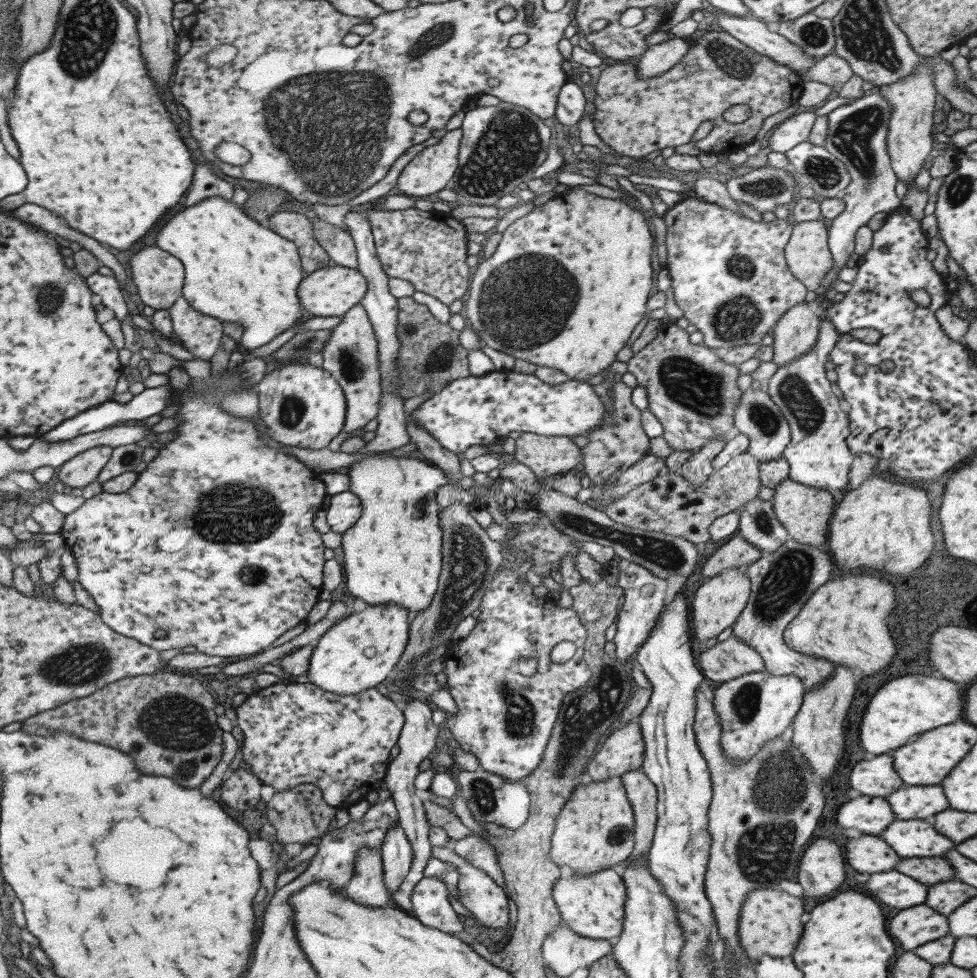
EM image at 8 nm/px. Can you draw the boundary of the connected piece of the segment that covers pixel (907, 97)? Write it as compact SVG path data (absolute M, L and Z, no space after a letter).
M919 63L911 75L897 79L894 84L880 86L876 94L880 94L891 106L891 117L887 121L885 137L891 169L895 172L897 180L906 184L911 183L919 175L919 169L923 164L928 162L928 154L933 148L931 126L933 126L933 115L936 114L935 111L940 102L934 86L933 71L929 65Z

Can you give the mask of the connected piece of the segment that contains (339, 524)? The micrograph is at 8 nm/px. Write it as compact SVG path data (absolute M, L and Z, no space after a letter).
M350 491L331 495L325 510L329 530L342 534L352 527L361 515L359 504L359 500Z

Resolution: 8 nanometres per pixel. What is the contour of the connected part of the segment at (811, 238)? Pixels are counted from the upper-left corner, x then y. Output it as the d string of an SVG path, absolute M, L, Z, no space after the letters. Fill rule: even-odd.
M822 219L794 223L783 254L793 277L803 283L805 290L816 292L833 265Z

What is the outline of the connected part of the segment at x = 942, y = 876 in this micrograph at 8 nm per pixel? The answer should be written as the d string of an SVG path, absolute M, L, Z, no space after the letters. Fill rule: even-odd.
M901 858L893 870L903 872L905 876L911 876L925 886L951 880L953 876L949 864L943 858Z

